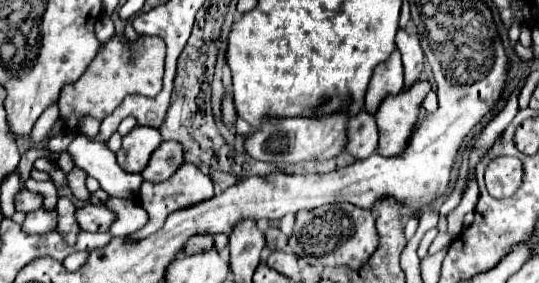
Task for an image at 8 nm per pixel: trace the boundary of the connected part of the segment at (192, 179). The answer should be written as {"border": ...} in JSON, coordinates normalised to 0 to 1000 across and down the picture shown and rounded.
{"border":[[[347,572],[314,636],[306,636],[306,643],[265,643],[265,657],[258,671],[258,714],[273,742],[276,784],[273,784],[273,799],[265,799],[265,813],[250,820],[243,841],[258,848],[258,841],[269,841],[269,834],[291,820],[302,799],[306,770],[317,749],[336,742],[336,735],[347,735],[347,728],[358,728],[358,721],[377,714],[377,707],[388,707],[388,700],[395,700],[395,643],[391,643],[391,622],[388,615],[377,615],[365,587],[347,580]]]}

